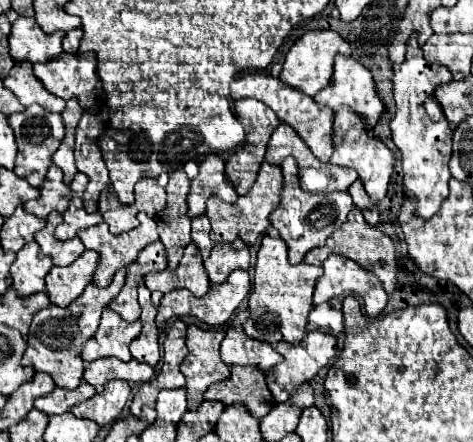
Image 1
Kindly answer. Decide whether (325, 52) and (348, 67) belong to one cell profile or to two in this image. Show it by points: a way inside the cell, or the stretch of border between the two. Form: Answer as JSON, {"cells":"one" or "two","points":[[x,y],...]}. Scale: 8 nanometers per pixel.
{"cells":"two","points":[[313,97],[319,91],[322,91],[325,87],[327,87],[327,85],[330,85],[335,57],[338,54],[344,56],[351,56]]}

